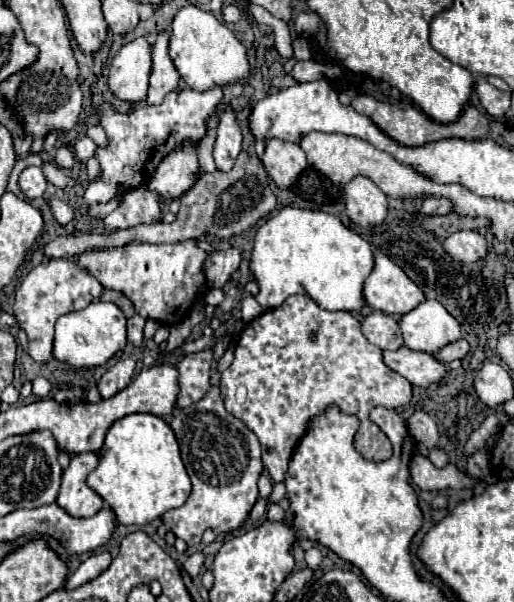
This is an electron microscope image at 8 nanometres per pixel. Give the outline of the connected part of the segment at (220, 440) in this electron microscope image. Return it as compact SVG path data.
M213 386L203 400L187 408L177 408L171 418L171 428L181 446L181 458L193 482L193 490L183 508L173 508L163 514L163 522L167 530L195 548L207 528L215 534L229 534L247 520L259 498L257 480L263 472L261 446L245 422L227 414L217 386Z

